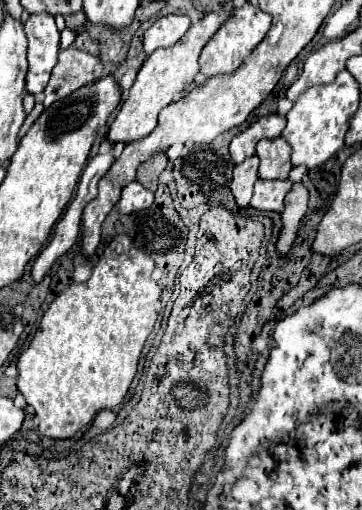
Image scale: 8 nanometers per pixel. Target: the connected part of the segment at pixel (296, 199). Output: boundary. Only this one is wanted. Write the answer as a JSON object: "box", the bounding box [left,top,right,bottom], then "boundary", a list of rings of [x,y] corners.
{"box":[278,183,308,255],"boundary":[[[294,183],[290,193],[286,195],[286,209],[282,211],[282,233],[278,239],[278,251],[284,255],[290,245],[294,243],[296,237],[296,227],[300,223],[300,219],[306,215],[308,211],[308,191],[302,183]]]}

